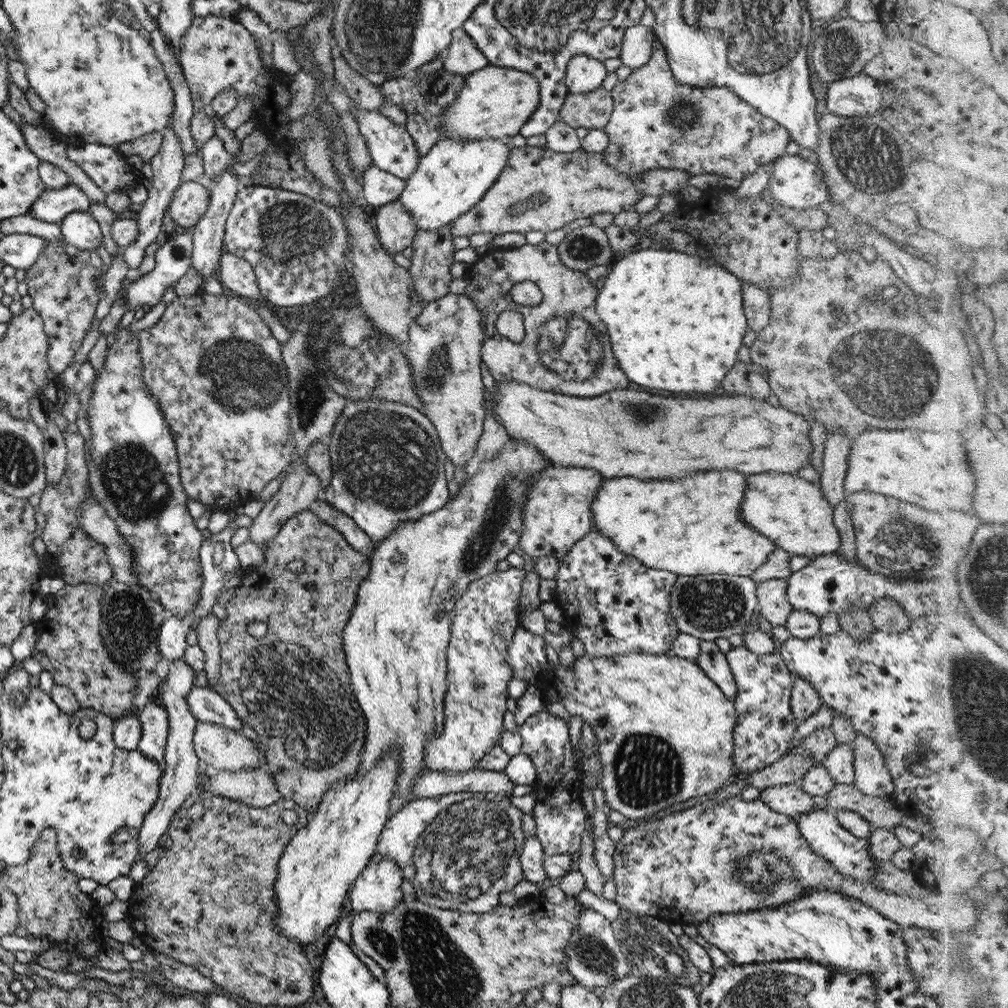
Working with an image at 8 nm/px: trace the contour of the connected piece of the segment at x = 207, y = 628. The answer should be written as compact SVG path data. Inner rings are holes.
M209 612L209 615L201 619L195 626L198 647L204 654L204 671L209 689L214 688L213 685L217 683L217 675L219 675L220 650L216 639L218 624L219 621Z

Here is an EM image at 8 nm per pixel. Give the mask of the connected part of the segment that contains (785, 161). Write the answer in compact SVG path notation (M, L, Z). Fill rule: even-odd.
M783 154L770 164L768 186L776 205L792 209L819 206L828 200L828 189L820 177L821 170L813 161L797 155Z

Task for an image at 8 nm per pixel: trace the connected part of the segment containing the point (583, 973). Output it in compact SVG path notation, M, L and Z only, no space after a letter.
M581 903L578 908L576 927L572 930L564 953L569 974L585 988L603 988L615 979L629 975L627 959L619 950L609 920L585 904Z

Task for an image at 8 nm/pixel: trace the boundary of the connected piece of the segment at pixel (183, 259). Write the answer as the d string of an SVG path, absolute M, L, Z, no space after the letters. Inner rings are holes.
M185 229L183 233L173 237L169 241L166 241L161 245L154 254L155 266L151 272L140 275L139 278L132 280L130 285L126 286L124 293L122 294L122 300L124 300L124 306L127 309L135 308L139 309L140 306L146 304L152 307L157 304L164 293L164 289L168 286L173 286L174 282L183 276L191 266L192 255L192 233L191 229Z

